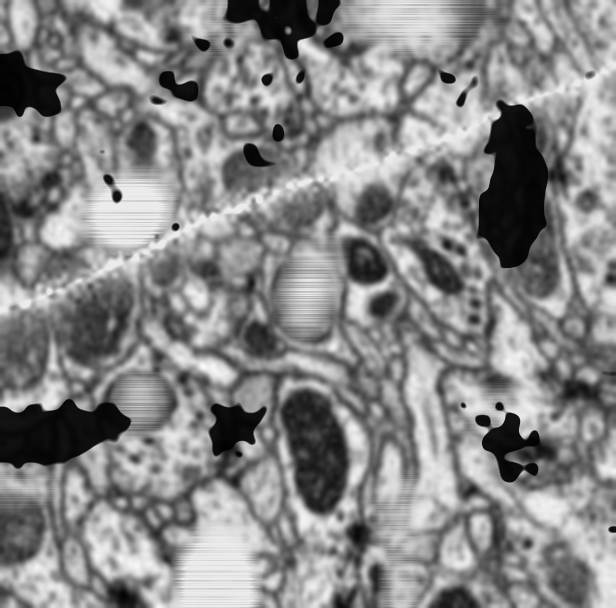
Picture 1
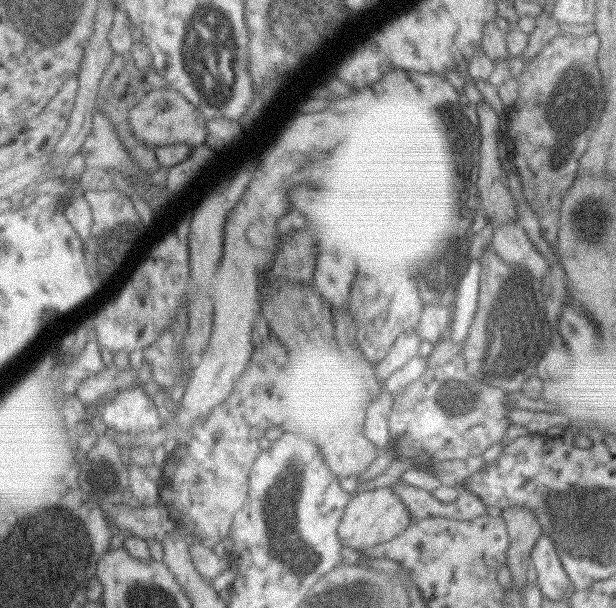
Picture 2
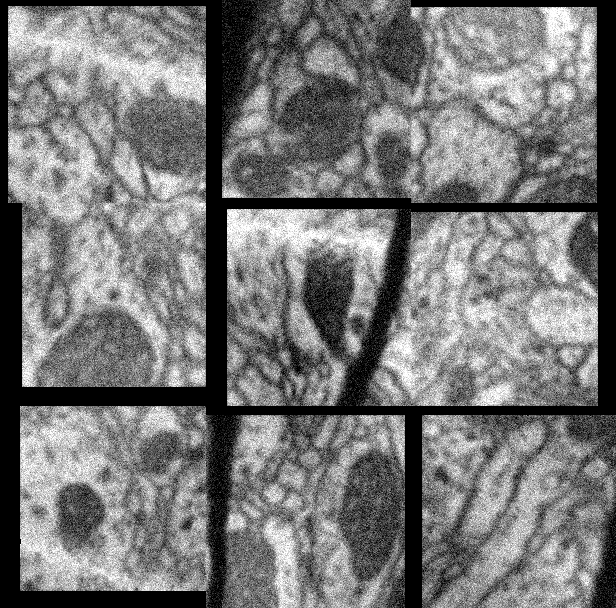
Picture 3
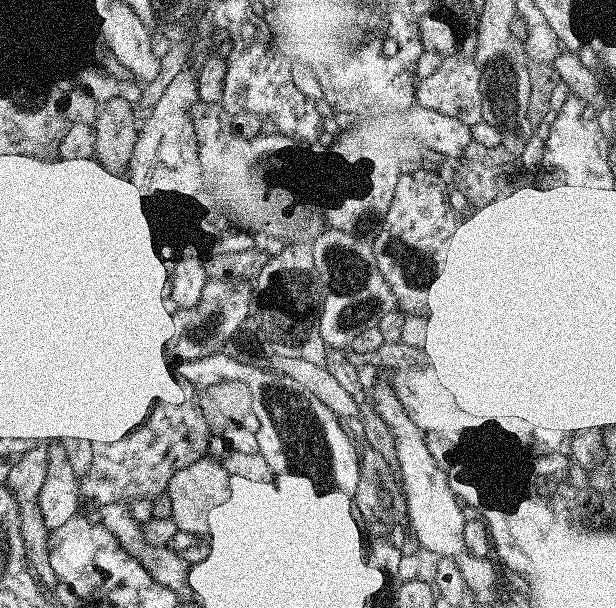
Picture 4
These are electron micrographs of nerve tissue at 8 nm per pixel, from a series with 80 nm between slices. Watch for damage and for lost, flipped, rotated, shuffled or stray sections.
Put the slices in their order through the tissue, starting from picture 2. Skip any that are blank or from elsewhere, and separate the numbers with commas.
2, 3, 1, 4

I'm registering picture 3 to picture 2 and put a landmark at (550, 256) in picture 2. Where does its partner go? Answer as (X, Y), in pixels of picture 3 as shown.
(368, 79)

